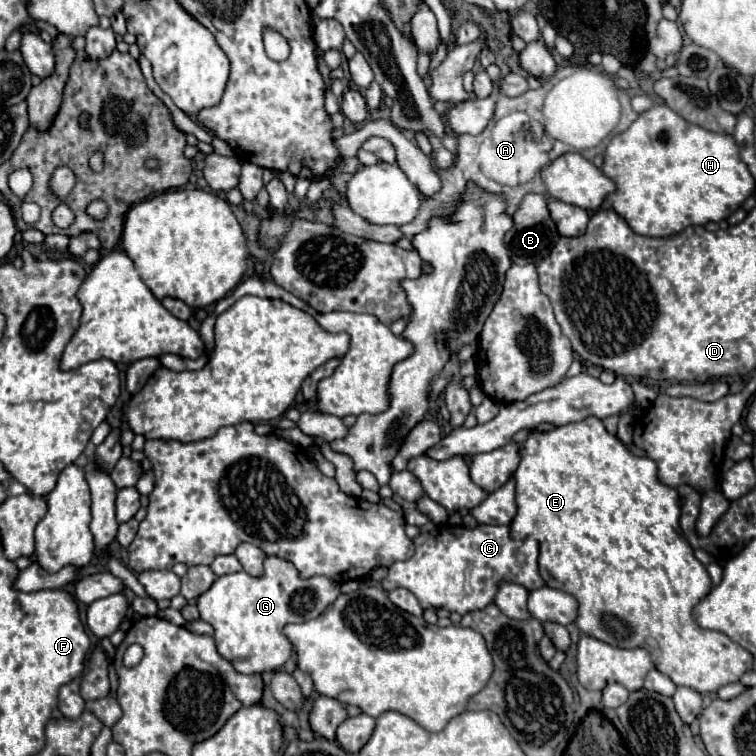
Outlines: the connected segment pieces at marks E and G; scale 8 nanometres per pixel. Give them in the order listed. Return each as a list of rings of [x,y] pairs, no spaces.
[[[585,418],[583,422],[565,424],[565,426],[551,430],[551,432],[531,432],[531,436],[525,440],[525,448],[521,450],[521,462],[519,462],[519,468],[515,474],[515,484],[517,484],[515,486],[517,516],[511,522],[511,536],[517,540],[521,540],[521,538],[539,540],[539,544],[541,544],[539,572],[549,588],[567,592],[577,598],[579,616],[577,616],[575,624],[579,626],[581,632],[585,632],[597,640],[603,640],[611,646],[617,646],[617,648],[645,648],[651,654],[651,660],[659,672],[669,676],[677,686],[693,688],[699,694],[711,694],[711,692],[717,692],[725,684],[739,682],[739,678],[753,668],[753,654],[749,650],[745,650],[743,646],[739,646],[737,642],[733,642],[729,636],[725,636],[721,632],[713,632],[713,630],[705,630],[705,628],[697,626],[691,616],[693,606],[709,594],[711,578],[707,574],[707,568],[695,558],[693,548],[689,546],[689,542],[685,540],[685,536],[681,532],[679,516],[677,516],[677,498],[679,498],[677,490],[659,482],[655,462],[645,456],[633,456],[617,436],[611,436],[605,430],[605,426],[599,418]]]
[[[265,558],[265,574],[251,578],[247,572],[225,574],[197,598],[199,618],[209,622],[215,632],[217,652],[231,662],[241,674],[263,674],[281,670],[293,654],[293,644],[283,634],[283,626],[291,622],[307,622],[317,618],[341,594],[339,584],[329,578],[299,578],[295,566],[279,558]]]

